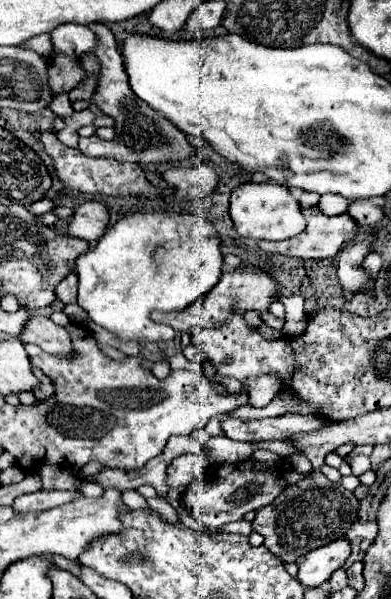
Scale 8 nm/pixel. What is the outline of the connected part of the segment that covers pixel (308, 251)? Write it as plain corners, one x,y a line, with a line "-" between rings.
306,208
302,210
308,226
304,232
300,232
298,236
292,236
284,242
258,242
258,246
266,252
272,252
272,254
284,254
284,256
296,256
296,258
314,258
314,260
320,260
320,258
334,258
342,244
344,242
350,242
354,240
356,236
356,222
348,216
348,214
340,214
340,216
324,216
318,208

